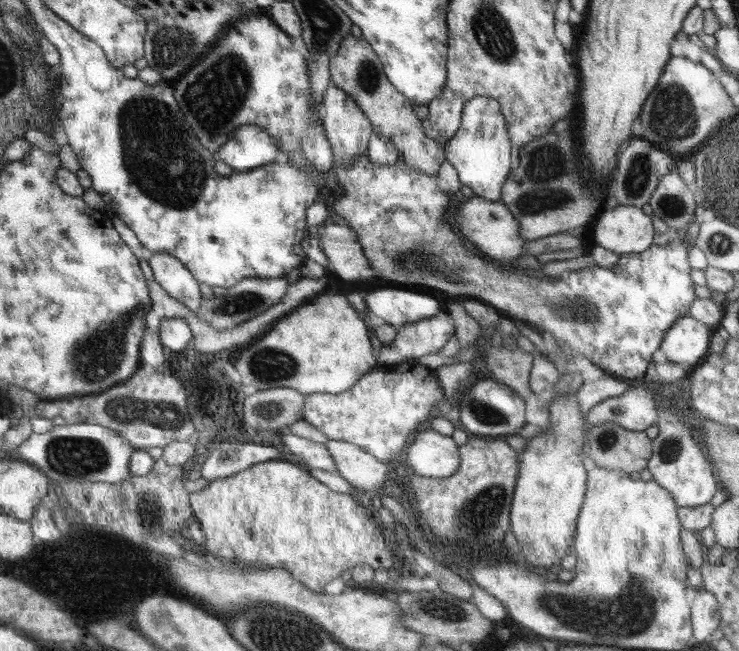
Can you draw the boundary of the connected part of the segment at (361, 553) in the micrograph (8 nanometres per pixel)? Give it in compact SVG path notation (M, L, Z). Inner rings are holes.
M269 460L253 464L250 468L229 476L210 481L204 490L190 492L194 516L205 536L204 548L234 564L246 564L254 568L284 568L309 589L324 592L324 586L334 578L355 566L365 564L374 569L390 569L394 556L384 544L382 532L366 516L366 510L353 495L334 492L322 484L298 464Z

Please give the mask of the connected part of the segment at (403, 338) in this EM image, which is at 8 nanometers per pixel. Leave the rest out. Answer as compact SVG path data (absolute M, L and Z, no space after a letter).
M434 315L398 328L389 349L381 347L380 364L407 360L417 361L422 356L438 352L455 334L453 321L446 316Z

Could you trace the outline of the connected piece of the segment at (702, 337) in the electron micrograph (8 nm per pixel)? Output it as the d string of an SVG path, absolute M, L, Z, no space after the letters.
M687 314L669 328L661 349L670 362L691 372L709 355L714 328Z

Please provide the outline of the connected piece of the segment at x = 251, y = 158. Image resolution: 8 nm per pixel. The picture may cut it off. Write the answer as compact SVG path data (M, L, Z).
M255 124L242 125L232 132L228 142L214 154L216 160L220 160L231 166L234 171L244 172L258 167L268 166L274 162L279 147L273 136L261 126Z

